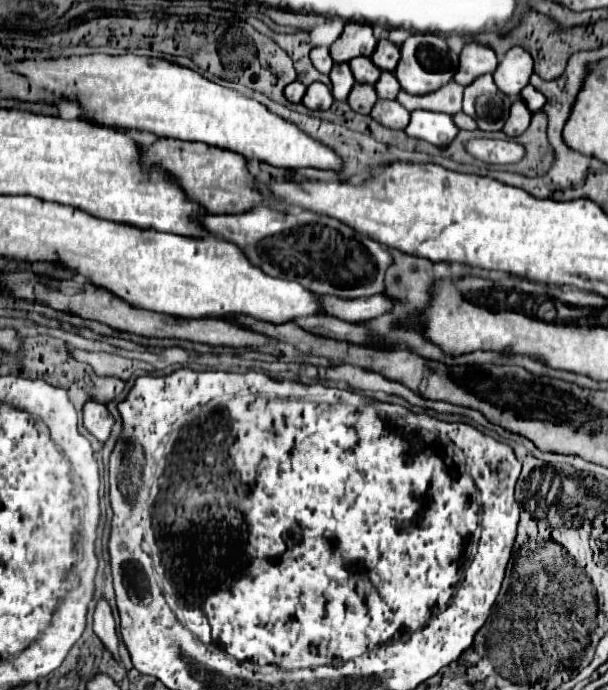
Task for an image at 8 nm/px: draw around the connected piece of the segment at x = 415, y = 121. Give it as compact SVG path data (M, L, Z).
M413 111L405 129L409 137L417 137L439 147L445 147L457 135L457 131L459 129L455 127L451 115L437 111Z

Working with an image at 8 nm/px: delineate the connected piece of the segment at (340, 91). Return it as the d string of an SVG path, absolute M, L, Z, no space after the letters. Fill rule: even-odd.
M335 63L331 73L329 73L329 79L333 83L331 87L331 93L335 99L341 99L345 101L347 99L347 93L351 91L351 87L355 85L355 79L351 75L351 69L347 63Z

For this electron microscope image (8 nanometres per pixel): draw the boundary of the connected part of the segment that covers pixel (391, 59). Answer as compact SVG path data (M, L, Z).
M381 39L381 41L377 43L375 53L371 55L371 61L373 61L379 69L383 69L383 71L393 71L395 65L397 65L397 61L399 61L399 47L393 45L393 43L387 41L387 39Z

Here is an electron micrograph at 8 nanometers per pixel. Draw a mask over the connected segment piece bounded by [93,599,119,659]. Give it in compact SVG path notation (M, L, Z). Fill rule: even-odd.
M99 599L97 605L95 605L93 631L107 645L107 649L113 653L113 657L119 659L119 655L117 655L119 637L117 637L117 631L115 631L115 619L113 619L111 607L109 607L109 603L105 599Z

